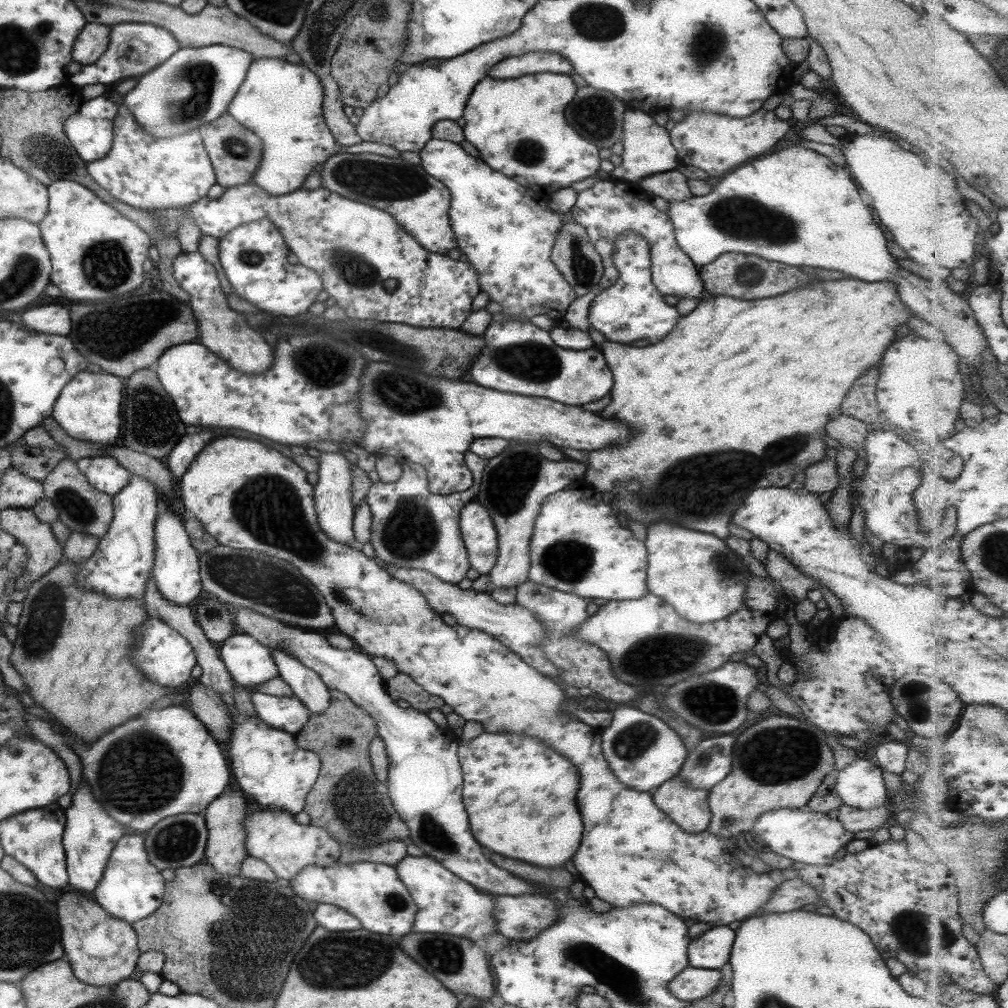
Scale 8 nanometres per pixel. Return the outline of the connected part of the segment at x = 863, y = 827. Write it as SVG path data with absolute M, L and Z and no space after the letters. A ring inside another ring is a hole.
M847 805L838 809L838 820L845 830L852 833L873 830L888 825L891 822L890 812L883 805L872 810L859 810Z

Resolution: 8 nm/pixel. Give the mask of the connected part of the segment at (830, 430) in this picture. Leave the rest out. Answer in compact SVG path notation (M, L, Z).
M842 413L836 414L825 429L830 438L838 440L841 446L859 451L859 454L861 449L864 451L865 440L870 433L870 427L865 422Z

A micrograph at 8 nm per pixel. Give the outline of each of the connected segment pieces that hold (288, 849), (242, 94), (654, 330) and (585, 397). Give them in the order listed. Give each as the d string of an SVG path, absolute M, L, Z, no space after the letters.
M283 811L250 812L244 819L247 856L266 862L277 877L290 880L312 865L330 867L339 861L341 845L326 829L302 826L294 816Z
M295 58L253 60L227 112L262 139L263 159L250 183L268 194L282 196L302 189L304 179L316 167L341 151L325 123L322 83L318 75Z
M623 232L615 240L613 259L619 272L618 280L610 288L600 289L590 303L590 327L602 333L608 341L619 344L648 340L652 345L664 340L668 332L672 332L680 314L674 305L664 301L664 296L652 282L649 244L635 232Z
M493 321L482 338L484 338L486 347L470 370L472 383L480 384L480 387L499 392L510 392L510 394L555 400L565 405L579 407L608 396L612 390L612 384L614 384L612 371L608 368L603 353L596 346L582 351L560 348L554 344L549 332L537 328L529 321Z

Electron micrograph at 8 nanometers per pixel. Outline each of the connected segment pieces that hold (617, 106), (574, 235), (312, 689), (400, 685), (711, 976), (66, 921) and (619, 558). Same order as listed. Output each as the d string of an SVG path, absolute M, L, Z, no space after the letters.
M584 86L577 88L578 94L574 94L574 98L564 109L564 118L566 122L588 142L596 144L599 148L611 148L622 140L622 116L626 112L626 106L610 92L598 90L593 86Z
M564 217L562 228L559 230L551 252L551 259L563 279L574 289L577 297L599 288L600 279L605 273L603 260L590 242L586 229L571 217Z
M270 647L269 651L281 679L291 686L293 694L309 708L312 715L321 713L330 706L329 688L314 669L308 668L284 649Z
M398 673L394 677L385 680L385 691L397 702L398 699L404 699L410 704L410 707L426 713L432 708L439 709L444 700L439 696L434 696L426 692L420 684L416 684L410 676Z
M685 968L669 984L670 992L674 993L680 1000L694 1002L710 996L723 980L720 970Z
M64 892L58 902L61 944L67 960L78 980L101 987L138 974L137 962L141 955L138 936L133 926L112 916L96 899L80 892Z
M569 486L554 494L547 496L542 503L541 511L539 512L533 535L530 543L531 565L529 568L529 580L536 584L543 584L550 588L557 589L561 592L568 592L569 594L582 598L604 598L604 600L638 600L646 597L649 594L647 587L647 570L649 565L648 551L646 546L642 544L642 540L636 540L634 534L626 528L626 526L618 526L618 518L612 512L610 505L602 500L602 495L596 490L576 490Z

